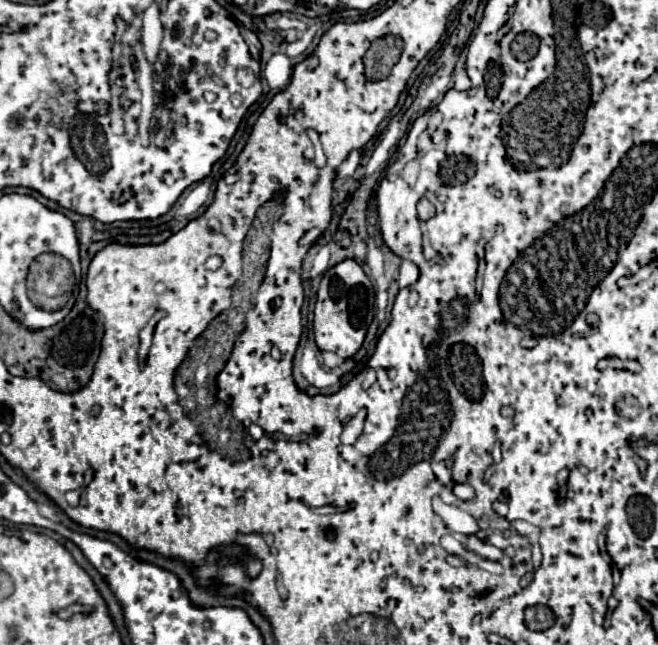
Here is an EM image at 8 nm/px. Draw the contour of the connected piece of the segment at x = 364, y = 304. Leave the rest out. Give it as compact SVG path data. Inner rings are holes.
M346 259L332 269L328 269L322 277L318 289L318 301L314 307L314 337L320 351L332 351L342 359L350 359L362 347L366 329L374 319L374 287L362 267Z

